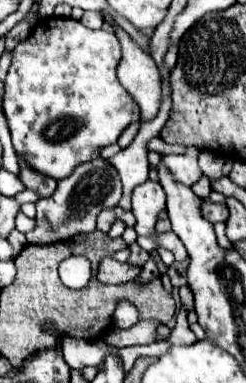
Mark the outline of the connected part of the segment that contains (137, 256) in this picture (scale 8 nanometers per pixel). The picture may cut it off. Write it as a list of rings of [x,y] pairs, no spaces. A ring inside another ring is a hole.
[[[131,243],[129,249],[131,249],[131,259],[129,259],[129,263],[133,263],[133,265],[145,265],[147,259],[151,257],[151,255],[149,255],[145,249],[141,249],[137,243]]]

